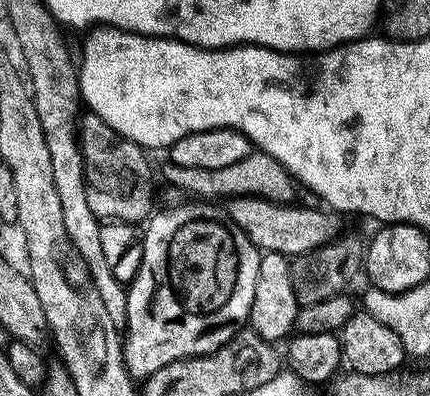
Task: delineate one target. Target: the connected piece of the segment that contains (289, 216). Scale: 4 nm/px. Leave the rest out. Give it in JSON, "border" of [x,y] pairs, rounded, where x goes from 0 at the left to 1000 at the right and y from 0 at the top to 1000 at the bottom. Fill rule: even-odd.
{"border":[[[588,492],[535,500],[523,508],[521,535],[535,561],[567,583],[581,611],[621,639],[693,649],[733,631],[756,614],[774,611],[798,583],[798,553],[784,533],[765,525],[707,525],[695,515],[626,510]]]}

